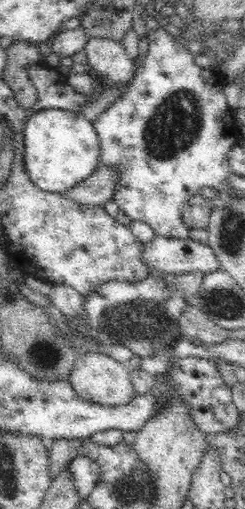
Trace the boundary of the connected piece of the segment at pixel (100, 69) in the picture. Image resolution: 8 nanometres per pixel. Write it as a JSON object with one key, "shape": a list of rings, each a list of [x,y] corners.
{"shape":[[[89,37],[84,51],[93,74],[108,76],[115,85],[127,85],[134,74],[134,59],[129,58],[117,39]]]}

